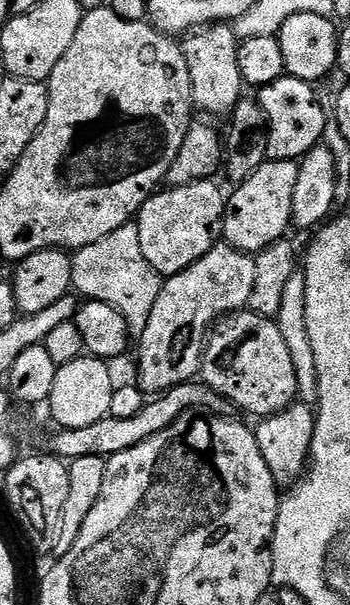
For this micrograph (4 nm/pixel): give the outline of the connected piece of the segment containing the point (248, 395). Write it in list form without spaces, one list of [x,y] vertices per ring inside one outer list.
[[[248,308],[224,314],[211,327],[203,343],[199,374],[204,386],[228,398],[236,411],[244,410],[255,420],[273,416],[298,399],[297,374],[278,321]]]

